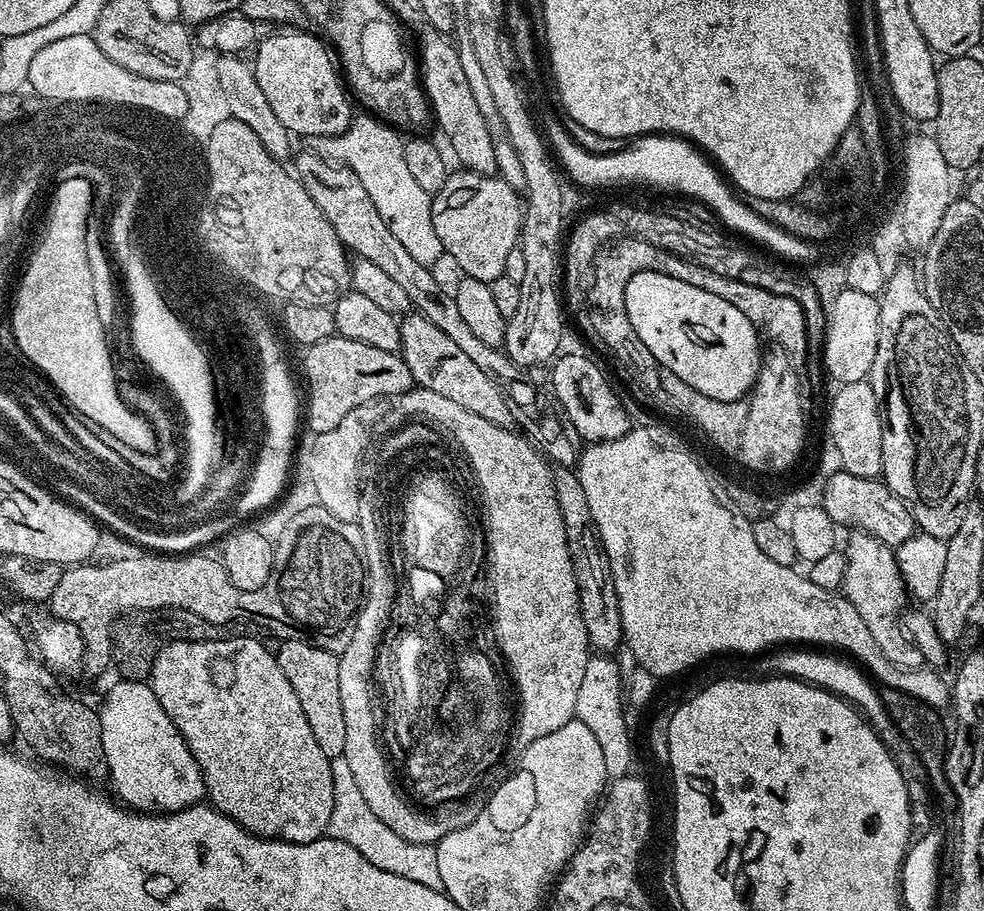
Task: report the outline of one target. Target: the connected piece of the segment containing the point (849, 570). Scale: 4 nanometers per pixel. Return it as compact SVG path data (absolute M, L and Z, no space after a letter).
M853 531L848 545L842 548L844 557L844 579L842 581L842 595L862 614L862 622L870 626L870 634L874 634L874 642L899 668L925 667L924 655L916 649L908 635L904 633L902 613L904 603L910 600L910 593L904 586L904 576L900 573L900 564L896 560L896 553L883 544L878 538L869 536L867 532Z

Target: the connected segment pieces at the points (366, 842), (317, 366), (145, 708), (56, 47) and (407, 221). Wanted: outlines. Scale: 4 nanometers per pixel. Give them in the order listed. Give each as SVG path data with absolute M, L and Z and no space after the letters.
M342 756L331 757L332 777L334 778L334 810L330 810L330 822L327 835L333 840L346 842L346 846L354 846L366 862L374 862L378 870L386 870L390 874L398 874L398 878L410 878L410 882L422 882L422 886L430 886L430 890L444 891L442 873L438 871L438 854L430 844L406 842L406 838L398 838L370 806L366 806L366 798L358 790L358 782L350 771L350 762Z
M334 334L322 342L311 345L305 352L308 352L304 356L304 376L308 379L306 416L308 412L308 428L309 433L312 434L324 432L332 424L338 426L338 422L342 422L342 418L346 418L346 414L350 414L350 410L354 410L368 400L379 401L381 398L385 398L384 396L398 397L409 391L414 384L412 374L406 366L403 356L386 350L378 350L378 346L370 346L366 342L354 342L339 334Z
M123 678L117 681L109 690L104 705L98 708L104 760L107 764L107 775L112 776L112 784L116 787L115 795L127 807L153 814L180 812L183 808L201 803L206 796L202 770L194 754L186 746L178 726L174 726L174 722L170 722L170 714L162 710L162 702L158 702L151 683Z
M77 34L74 37L64 38L59 43L54 42L52 48L44 48L35 55L32 64L29 68L28 84L34 85L39 92L44 92L51 96L104 96L104 100L125 100L128 104L139 103L146 106L153 116L159 117L165 122L180 122L183 121L185 114L188 112L188 99L186 98L186 90L183 83L174 80L151 80L150 78L142 78L138 74L130 74L130 70L122 70L122 66L118 66L118 62L110 62L110 58L106 58L106 54L102 54L102 50L98 46L95 35Z
M355 115L347 130L340 136L309 137L309 149L324 159L354 170L374 206L378 206L378 214L382 214L386 226L390 226L394 238L398 238L398 242L402 242L402 246L410 250L410 258L414 258L414 262L435 265L435 260L439 256L443 257L445 250L442 242L438 242L438 234L434 234L431 193L426 192L411 177L403 137L377 117L363 115Z

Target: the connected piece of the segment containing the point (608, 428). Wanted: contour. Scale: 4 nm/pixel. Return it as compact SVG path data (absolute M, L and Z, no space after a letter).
M566 352L557 355L551 365L551 395L556 403L560 405L574 430L578 430L581 441L601 444L614 442L614 438L622 438L633 427L634 421L628 417L619 394L612 389L612 384L604 377L603 370L590 357L583 356L580 352Z

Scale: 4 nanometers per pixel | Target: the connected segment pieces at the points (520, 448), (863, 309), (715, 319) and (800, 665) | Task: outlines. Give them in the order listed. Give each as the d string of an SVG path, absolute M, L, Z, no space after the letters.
M419 386L413 387L409 391L407 407L413 408L416 412L425 412L432 416L432 419L440 420L448 428L456 430L457 435L464 441L464 446L472 454L472 461L475 461L481 484L484 484L484 496L488 496L488 520L492 520L493 580L496 581L496 628L500 628L500 640L504 640L504 652L508 652L508 660L512 660L512 668L516 668L516 680L520 680L520 688L524 688L524 716L520 716L519 746L522 750L526 749L530 746L530 742L538 742L538 738L546 738L546 734L558 730L558 726L566 726L566 722L574 719L578 702L578 686L582 686L582 674L586 674L586 662L590 655L586 622L582 622L582 614L580 613L578 582L574 574L572 555L568 549L566 525L562 522L562 510L558 510L558 498L554 494L553 471L550 469L549 461L541 455L531 440L521 438L519 435L516 437L517 433L513 429L494 426L494 422L486 422L486 418L478 418L478 414L470 414L470 410L462 410L462 406L449 402L447 398L442 398L442 394L434 394L434 390L426 390Z
M847 288L838 294L838 299L826 309L828 329L824 339L824 371L836 379L837 385L868 380L872 374L874 354L878 350L880 333L880 301L870 294Z
M643 272L634 274L634 278L626 282L625 312L630 318L630 326L634 326L634 334L642 338L644 348L654 354L661 369L678 374L683 382L694 386L694 390L722 402L743 401L753 391L760 370L762 347L756 337L759 336L758 329L738 310L738 306L730 306L725 299L698 286L690 286L690 282L678 282L678 278L670 278L670 274Z
M788 650L777 651L780 652L777 656L765 655L763 657L763 659L765 658L764 668L768 671L765 673L779 674L784 678L795 678L809 684L815 684L818 688L827 688L828 691L836 693L837 696L855 705L862 713L864 719L871 723L872 729L876 732L884 734L887 733L886 730L889 731L888 711L884 709L884 704L880 701L880 693L875 687L872 689L873 681L855 663L849 662L847 659L844 659L845 661L835 660L832 656L823 656L820 653L823 651L820 650L800 650L804 652L784 651Z

